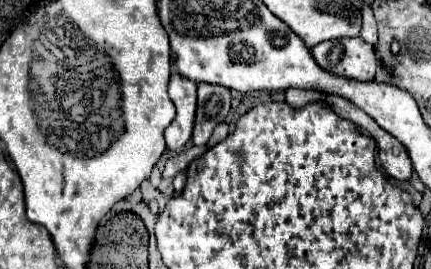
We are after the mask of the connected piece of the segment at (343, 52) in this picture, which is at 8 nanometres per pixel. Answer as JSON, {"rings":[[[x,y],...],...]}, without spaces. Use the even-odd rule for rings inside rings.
{"rings":[[[361,37],[323,41],[311,49],[313,59],[325,71],[355,81],[373,81],[377,71],[375,49]]]}

